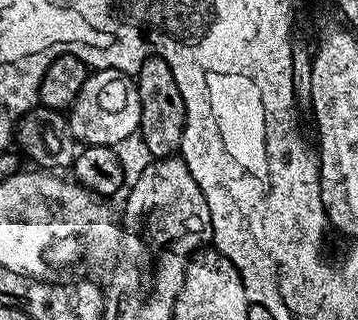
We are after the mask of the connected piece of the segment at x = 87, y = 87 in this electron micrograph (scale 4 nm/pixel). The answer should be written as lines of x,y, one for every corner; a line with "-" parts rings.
108,67
102,71
94,70
86,74
83,89
75,97
72,107
68,108
69,132
79,143
87,147
103,145
116,148
117,143
138,134
141,126
141,106
136,78
126,72

